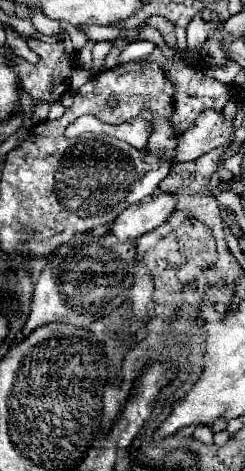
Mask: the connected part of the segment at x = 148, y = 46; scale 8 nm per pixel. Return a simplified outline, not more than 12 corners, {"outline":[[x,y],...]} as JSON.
{"outline":[[136,41],[124,47],[122,63],[142,61],[154,49],[152,41]]}

